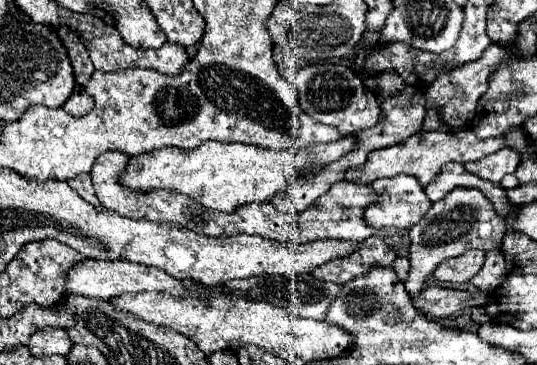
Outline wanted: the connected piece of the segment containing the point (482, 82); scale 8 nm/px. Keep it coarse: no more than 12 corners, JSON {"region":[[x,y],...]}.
{"region":[[489,44],[475,62],[439,76],[425,90],[449,126],[465,126],[489,88],[489,72],[509,60]]}

